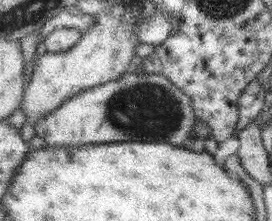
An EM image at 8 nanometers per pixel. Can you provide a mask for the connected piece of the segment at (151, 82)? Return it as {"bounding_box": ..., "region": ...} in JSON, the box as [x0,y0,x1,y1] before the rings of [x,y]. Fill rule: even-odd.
{"bounding_box":[35,69,203,150],"region":[[[138,69],[71,97],[63,106],[37,121],[35,134],[51,147],[161,141],[191,150],[203,150],[202,140],[195,139],[193,135],[195,124],[197,117],[189,94],[163,74],[147,73]]]}

